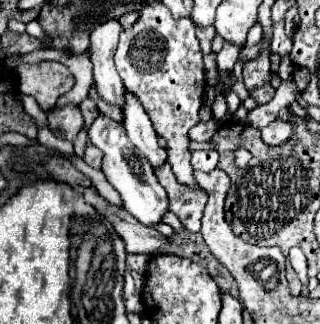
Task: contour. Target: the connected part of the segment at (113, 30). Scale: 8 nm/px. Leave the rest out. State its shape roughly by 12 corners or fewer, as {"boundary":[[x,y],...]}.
{"boundary":[[107,21],[91,33],[99,99],[123,111],[125,89],[113,55],[121,27]]}

